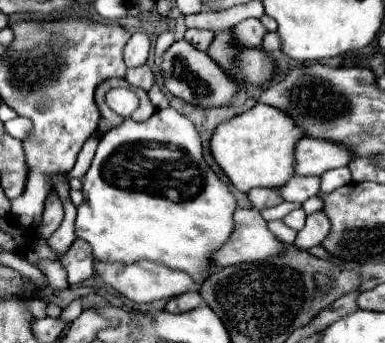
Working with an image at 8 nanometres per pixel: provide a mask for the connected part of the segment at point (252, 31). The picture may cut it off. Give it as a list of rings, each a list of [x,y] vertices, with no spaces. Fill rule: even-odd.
[[[248,18],[248,20],[240,22],[238,26],[234,26],[236,40],[248,48],[258,48],[262,44],[264,34],[266,34],[266,30],[258,18]]]

